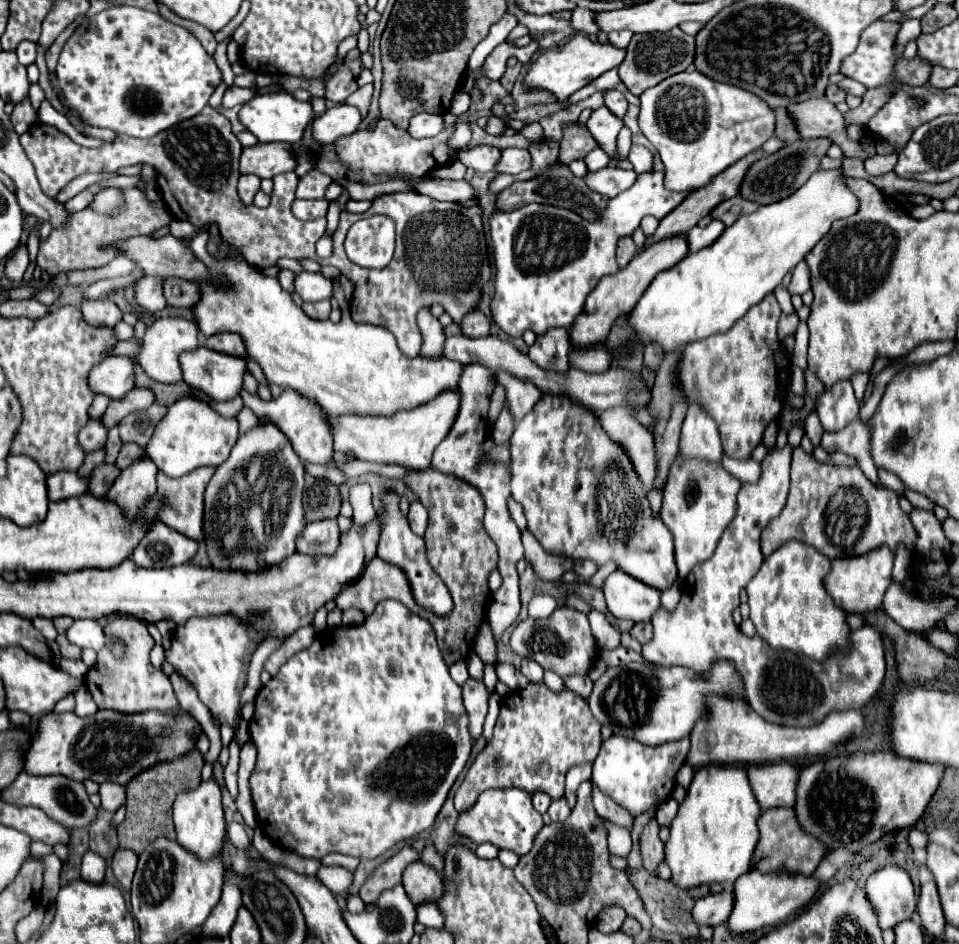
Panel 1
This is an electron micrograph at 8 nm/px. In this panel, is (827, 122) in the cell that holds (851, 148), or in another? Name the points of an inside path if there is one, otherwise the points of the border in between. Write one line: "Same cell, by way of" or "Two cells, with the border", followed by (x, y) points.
Same cell, by way of (835, 134)

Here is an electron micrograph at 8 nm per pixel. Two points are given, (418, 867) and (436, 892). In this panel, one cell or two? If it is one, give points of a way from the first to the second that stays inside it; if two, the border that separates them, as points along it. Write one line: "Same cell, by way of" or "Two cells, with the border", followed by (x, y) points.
Same cell, by way of (423, 884), (437, 885)

